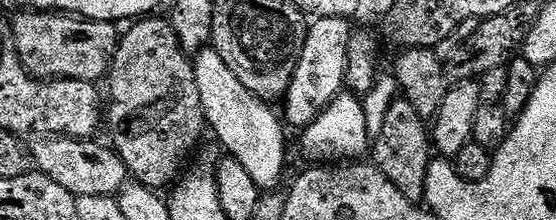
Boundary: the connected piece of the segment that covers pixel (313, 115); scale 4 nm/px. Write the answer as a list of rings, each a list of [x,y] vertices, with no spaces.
[[[335,18],[332,24],[311,25],[306,31],[304,52],[298,61],[292,84],[284,99],[284,118],[298,128],[310,126],[333,103],[334,98],[343,93],[348,68],[348,50],[352,26],[345,18]]]

